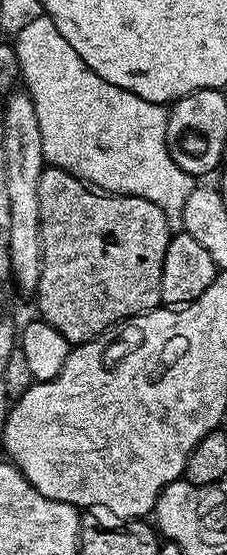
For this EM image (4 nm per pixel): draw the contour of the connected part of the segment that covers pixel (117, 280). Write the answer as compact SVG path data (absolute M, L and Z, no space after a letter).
M46 166L43 174L39 174L39 218L41 219L41 277L39 286L35 293L37 308L40 319L45 320L63 338L69 340L70 345L76 346L85 344L88 340L94 340L102 332L120 324L122 320L129 319L130 316L139 316L143 312L152 312L154 308L162 303L161 299L161 279L163 278L163 262L167 254L167 246L171 239L171 222L155 206L155 202L147 202L147 198L135 198L134 196L114 196L106 194L100 190L94 190L78 176L72 176L70 172L64 172L62 168Z

